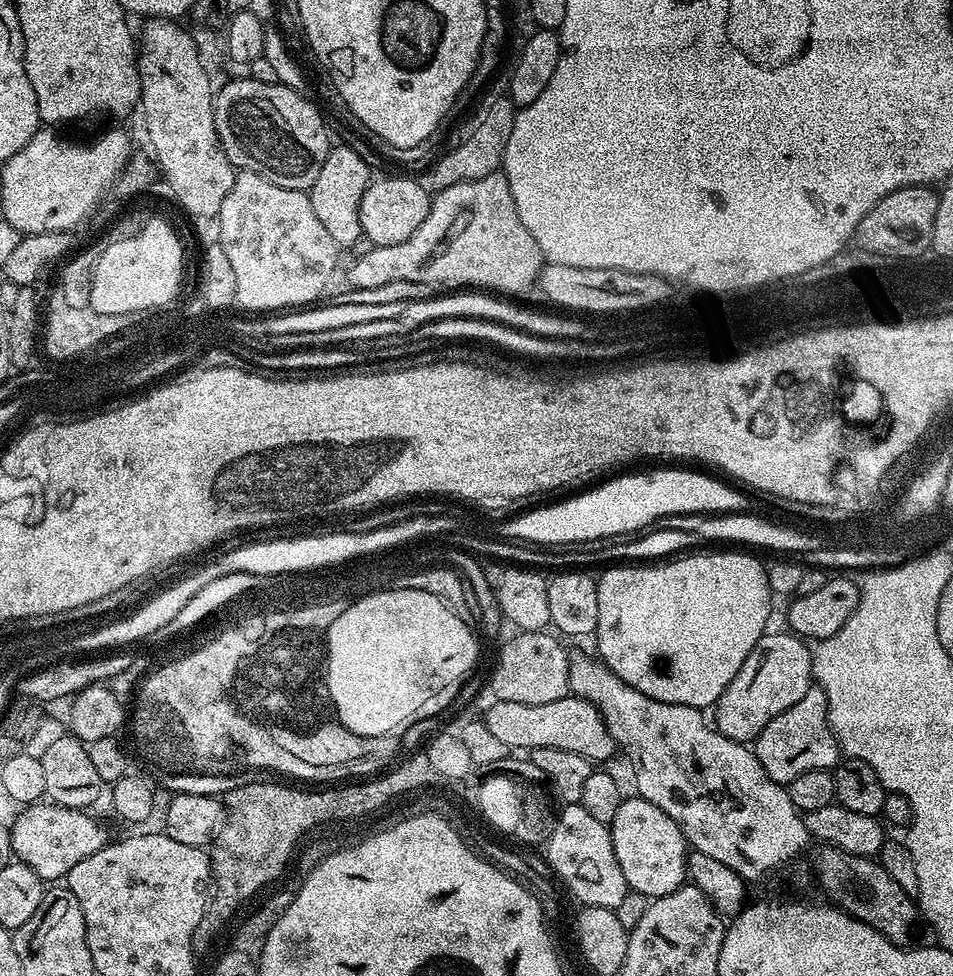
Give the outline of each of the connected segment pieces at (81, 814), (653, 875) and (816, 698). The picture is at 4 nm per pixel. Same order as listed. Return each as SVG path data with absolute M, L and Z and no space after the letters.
M37 802L19 809L16 821L11 821L12 855L30 866L45 882L60 882L82 858L98 854L110 842L110 835L87 811L63 808L61 804Z
M639 794L621 799L618 814L614 814L612 823L612 841L614 855L631 891L649 898L665 896L678 890L686 882L688 874L688 854L690 845L684 839L684 832L654 802L644 800Z
M818 686L808 688L790 710L782 710L770 718L756 736L754 751L758 762L762 762L762 770L766 770L776 784L787 786L798 774L806 774L806 770L835 769L841 763L842 753L828 721L828 703L823 690Z

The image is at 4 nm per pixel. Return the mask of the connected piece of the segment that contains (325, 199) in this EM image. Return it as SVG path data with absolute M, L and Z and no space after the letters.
M340 144L329 147L326 154L326 162L322 162L322 171L318 178L314 178L311 189L308 192L310 202L314 206L314 214L318 214L318 222L326 226L330 238L338 246L352 244L361 239L360 231L360 203L362 194L368 189L374 173L368 169L368 164L352 148Z

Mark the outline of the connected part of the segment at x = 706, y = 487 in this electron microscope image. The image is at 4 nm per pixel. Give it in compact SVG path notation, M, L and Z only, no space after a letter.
M684 466L664 467L668 468L620 476L581 496L572 496L561 504L548 504L545 508L536 508L533 512L505 519L504 533L508 536L532 537L532 540L577 539L582 542L587 536L603 538L610 534L622 535L624 532L636 531L664 515L747 513L753 507L752 495L746 494L744 497L738 490L738 484L732 480L730 470L706 470L705 474L703 471L687 472Z

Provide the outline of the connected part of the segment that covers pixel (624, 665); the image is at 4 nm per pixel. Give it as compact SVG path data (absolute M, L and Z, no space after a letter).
M704 552L701 556L681 555L679 558L669 559L667 562L652 562L649 568L608 568L604 573L599 573L596 585L598 586L598 626L594 633L596 648L599 659L608 667L626 686L634 686L634 690L640 690L650 698L658 702L670 702L671 704L681 704L701 710L708 710L715 705L716 701L734 682L734 674L742 670L742 662L754 650L754 646L764 636L769 627L768 615L772 612L772 600L774 593L769 587L768 572L765 565L762 566L752 556L747 556L744 552Z

